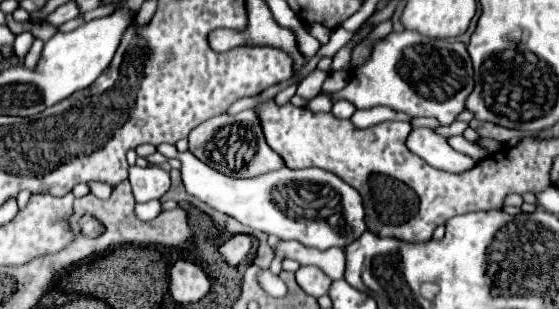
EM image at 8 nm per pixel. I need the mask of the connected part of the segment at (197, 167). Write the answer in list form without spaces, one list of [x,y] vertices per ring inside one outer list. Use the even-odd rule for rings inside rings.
[[[162,143],[157,146],[157,150],[167,158],[181,160],[182,181],[191,196],[227,216],[233,216],[253,230],[267,232],[269,236],[277,236],[281,240],[299,240],[301,244],[319,250],[327,250],[329,246],[345,248],[367,230],[363,222],[365,210],[361,194],[333,172],[321,168],[291,170],[283,166],[275,172],[267,172],[255,178],[229,178],[205,166],[189,152],[179,154],[173,144]]]

